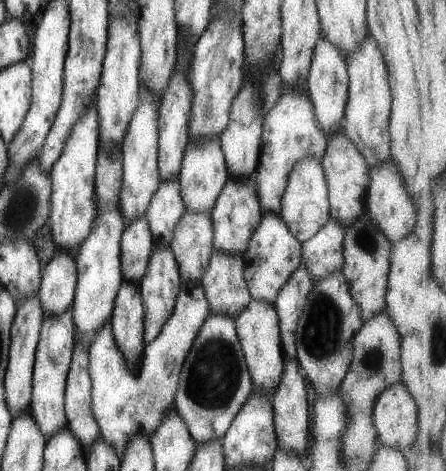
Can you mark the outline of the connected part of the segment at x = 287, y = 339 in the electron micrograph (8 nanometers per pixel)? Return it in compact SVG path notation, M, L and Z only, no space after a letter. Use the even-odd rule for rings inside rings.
M299 264L288 280L277 290L272 304L278 319L282 351L295 360L294 329L302 310L303 300L313 282L307 268L303 264Z

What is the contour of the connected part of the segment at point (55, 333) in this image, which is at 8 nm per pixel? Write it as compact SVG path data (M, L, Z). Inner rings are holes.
M72 306L57 315L47 315L38 333L39 341L36 345L30 404L28 410L35 420L41 435L47 438L60 427L66 425L64 414L64 387L68 374L70 358L74 344L75 324L72 322Z

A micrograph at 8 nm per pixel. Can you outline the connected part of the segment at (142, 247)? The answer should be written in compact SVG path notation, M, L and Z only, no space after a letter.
M144 214L131 219L120 239L122 280L133 279L137 284L145 273L154 242Z

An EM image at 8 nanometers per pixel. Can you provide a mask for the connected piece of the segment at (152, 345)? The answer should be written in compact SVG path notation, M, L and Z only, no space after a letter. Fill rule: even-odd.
M182 280L169 318L155 339L144 346L140 372L135 377L122 366L126 361L116 346L111 322L107 321L95 332L88 346L89 409L101 437L112 445L117 455L122 454L131 434L145 433L150 438L158 428L159 420L173 407L183 359L209 312L200 280Z

